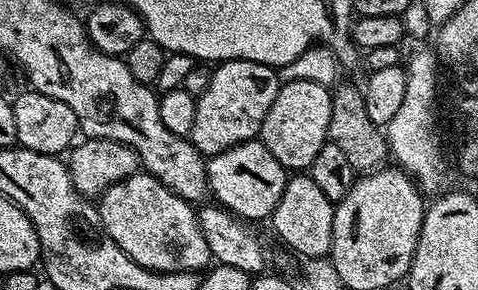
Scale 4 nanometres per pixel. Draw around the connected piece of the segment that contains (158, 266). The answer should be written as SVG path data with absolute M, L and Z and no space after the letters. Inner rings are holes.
M138 172L132 174L127 180L112 183L99 195L99 209L105 233L111 240L115 240L115 244L119 244L119 248L123 248L125 255L135 264L164 274L201 272L210 265L209 245L197 223L197 210L187 200L171 192L171 188L164 186L155 176Z

